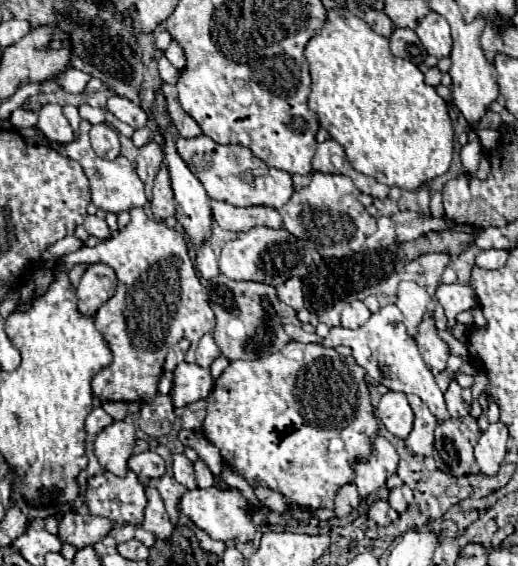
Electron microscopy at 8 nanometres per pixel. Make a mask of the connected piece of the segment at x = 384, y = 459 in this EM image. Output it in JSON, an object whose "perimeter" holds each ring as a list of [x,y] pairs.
{"perimeter":[[[378,435],[376,441],[374,441],[374,449],[372,449],[370,461],[354,465],[356,487],[358,487],[360,497],[366,499],[374,491],[384,487],[388,477],[392,473],[396,473],[396,467],[398,467],[396,449],[382,435]]]}

